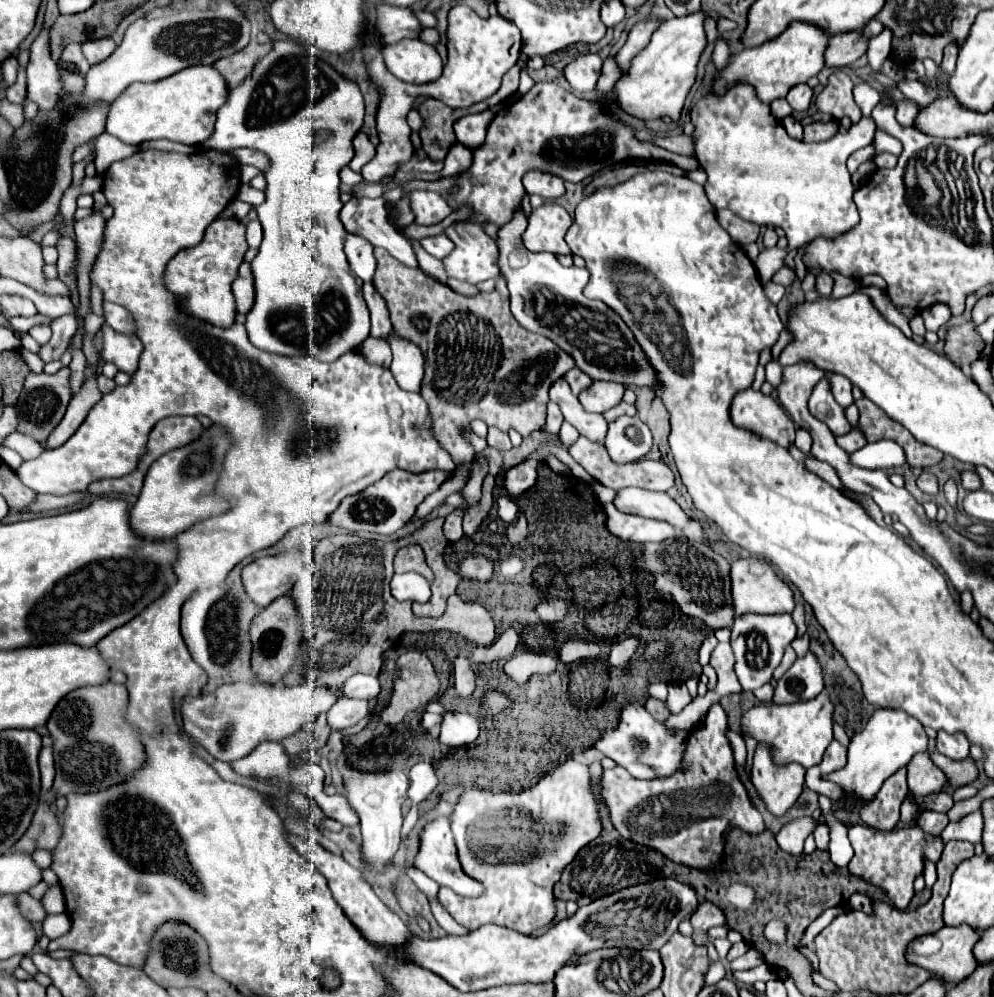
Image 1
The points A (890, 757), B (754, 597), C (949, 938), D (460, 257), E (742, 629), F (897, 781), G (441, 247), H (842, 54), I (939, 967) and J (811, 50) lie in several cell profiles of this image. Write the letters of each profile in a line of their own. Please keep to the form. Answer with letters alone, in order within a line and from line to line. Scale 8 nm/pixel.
A
B
C I
D
E
F
G
H
J

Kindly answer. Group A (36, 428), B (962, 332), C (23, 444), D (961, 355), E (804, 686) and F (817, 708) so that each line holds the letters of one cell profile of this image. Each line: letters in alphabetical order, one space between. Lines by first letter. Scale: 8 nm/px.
A
B D
C
E
F

